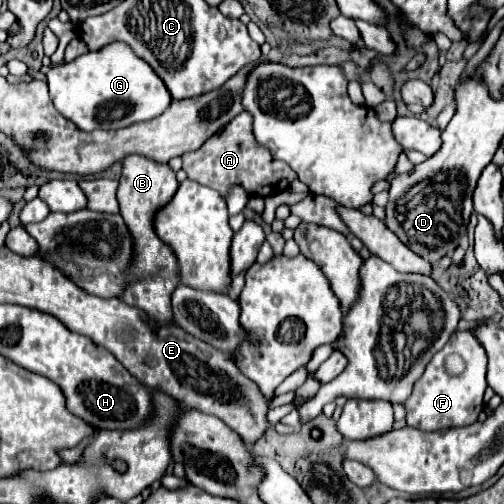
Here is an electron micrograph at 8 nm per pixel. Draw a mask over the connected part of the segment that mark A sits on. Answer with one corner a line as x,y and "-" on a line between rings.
240,112
238,116
234,116
220,132
216,132
216,136
210,136
200,146
200,150
186,152
182,156
182,170
188,174
190,180
214,188
222,196
232,184
242,184
252,196
268,196
286,190
292,180
298,178
292,168
288,168
288,164
274,160
264,146
256,144
252,136
252,116
248,112

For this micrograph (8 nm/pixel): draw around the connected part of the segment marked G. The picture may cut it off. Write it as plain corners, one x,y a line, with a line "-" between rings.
124,42
106,44
104,48
86,52
72,62
42,66
42,72
48,80
50,98
56,110
84,132
98,128
118,130
136,122
152,120
174,102
152,66
140,60

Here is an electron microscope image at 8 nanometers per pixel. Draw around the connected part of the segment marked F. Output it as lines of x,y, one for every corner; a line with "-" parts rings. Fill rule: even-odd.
472,330
452,332
448,344
430,360
426,372
414,384
412,396
406,400
406,424
420,430
436,430
476,422
484,410
486,362
484,346
472,336

